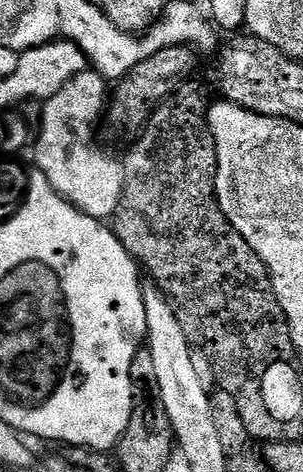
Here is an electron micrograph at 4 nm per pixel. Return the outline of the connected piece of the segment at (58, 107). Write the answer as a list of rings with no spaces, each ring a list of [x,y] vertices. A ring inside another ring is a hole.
[[[86,69],[74,77],[70,77],[56,93],[43,100],[43,111],[39,126],[44,131],[39,144],[39,169],[46,175],[46,181],[67,203],[73,203],[84,215],[101,221],[111,220],[118,209],[120,194],[124,188],[122,163],[119,158],[107,155],[96,144],[96,122],[105,114],[110,100],[109,80],[103,79],[97,71]]]

